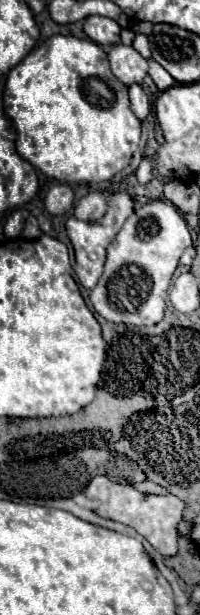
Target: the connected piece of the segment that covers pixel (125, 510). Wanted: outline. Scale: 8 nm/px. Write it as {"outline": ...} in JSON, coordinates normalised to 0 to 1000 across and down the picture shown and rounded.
{"outline":[[[470,776],[440,792],[430,792],[430,805],[450,811],[500,811],[500,824],[480,828],[490,837],[530,841],[530,844],[590,844],[600,850],[630,850],[650,857],[670,857],[770,893],[790,893],[810,902],[880,902],[890,896],[890,880],[880,880],[880,860],[900,850],[900,811],[870,805],[720,805],[700,798],[680,798],[650,789],[600,789],[550,782],[540,776]]]}

